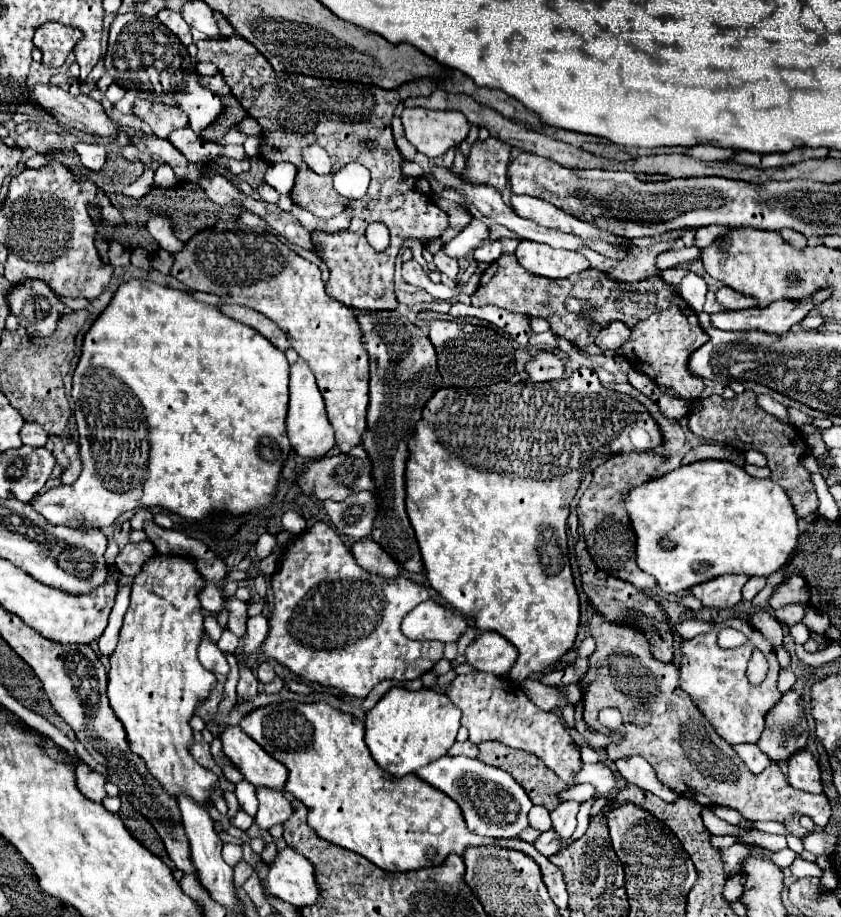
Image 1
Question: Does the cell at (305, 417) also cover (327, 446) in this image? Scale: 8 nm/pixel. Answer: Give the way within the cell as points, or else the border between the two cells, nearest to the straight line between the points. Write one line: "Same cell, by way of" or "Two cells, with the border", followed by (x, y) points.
Same cell, by way of (314, 436)

